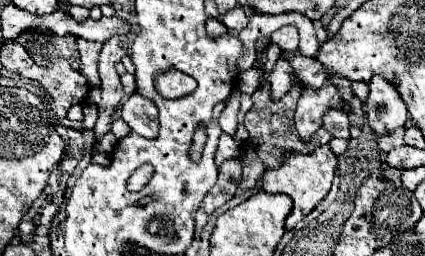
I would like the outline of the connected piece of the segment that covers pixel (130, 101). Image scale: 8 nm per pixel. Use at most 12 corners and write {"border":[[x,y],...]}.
{"border":[[139,94],[121,106],[121,118],[143,138],[159,134],[157,108]]}

